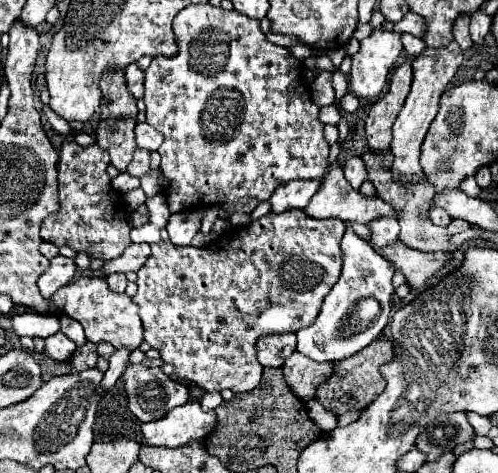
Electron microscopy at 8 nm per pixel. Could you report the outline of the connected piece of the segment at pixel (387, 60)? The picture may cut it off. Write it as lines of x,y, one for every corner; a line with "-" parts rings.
374,29
370,37
360,41
360,51
352,55
350,89
356,97
376,99
382,95
388,71
402,53
400,35
394,31

